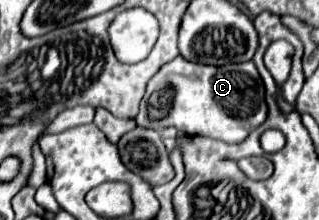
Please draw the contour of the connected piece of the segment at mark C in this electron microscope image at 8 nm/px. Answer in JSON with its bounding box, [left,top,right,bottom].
[135,56,265,144]

